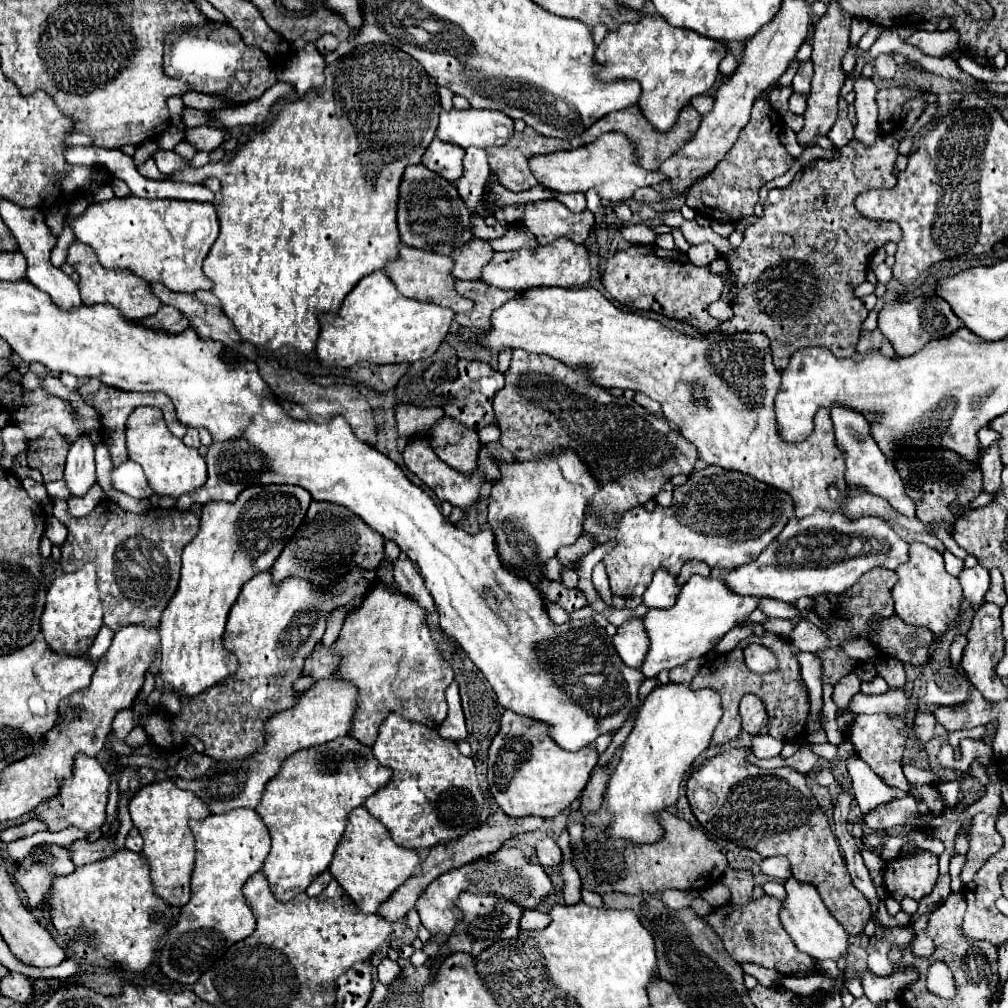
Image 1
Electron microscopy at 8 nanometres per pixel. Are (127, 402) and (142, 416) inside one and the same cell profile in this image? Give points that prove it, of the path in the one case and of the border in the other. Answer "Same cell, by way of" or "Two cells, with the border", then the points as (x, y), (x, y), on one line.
Two cells, with the border (128, 460), (126, 423), (130, 413), (136, 407), (154, 406), (160, 409), (170, 433), (183, 440)

